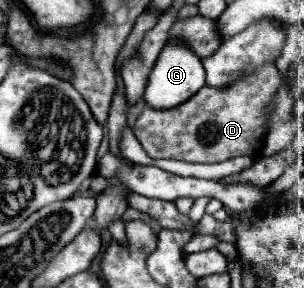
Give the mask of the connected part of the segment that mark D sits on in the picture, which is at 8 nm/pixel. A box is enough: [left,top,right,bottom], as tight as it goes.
[134,62,284,162]

